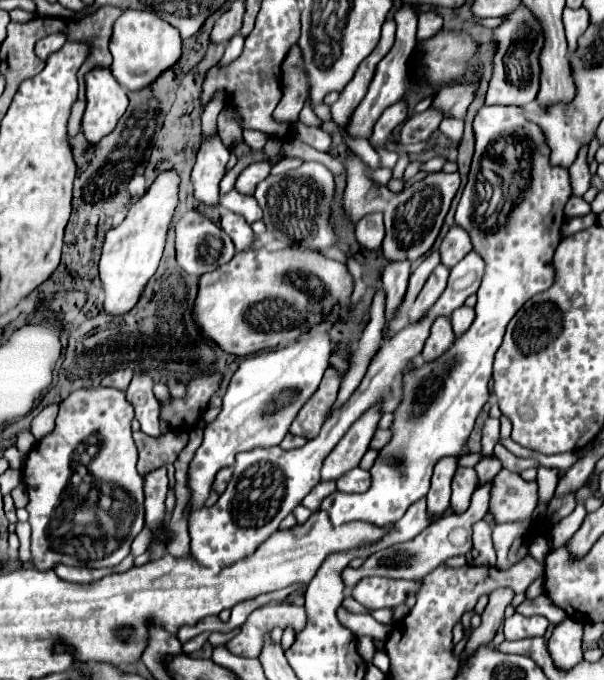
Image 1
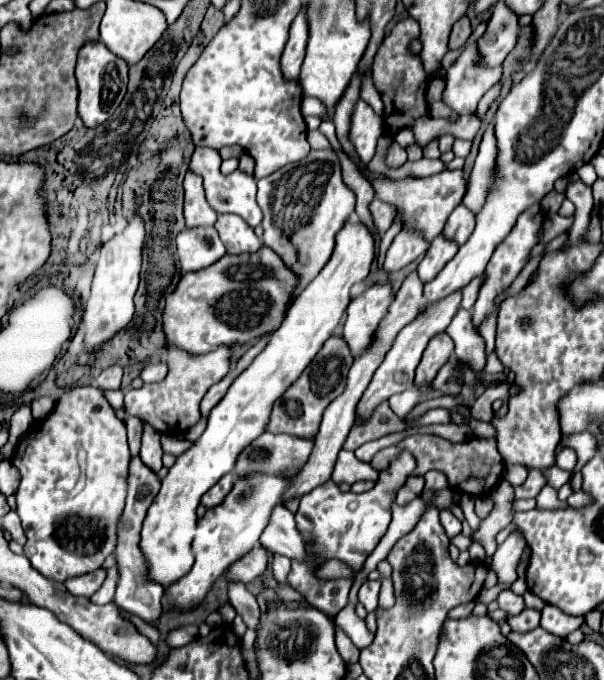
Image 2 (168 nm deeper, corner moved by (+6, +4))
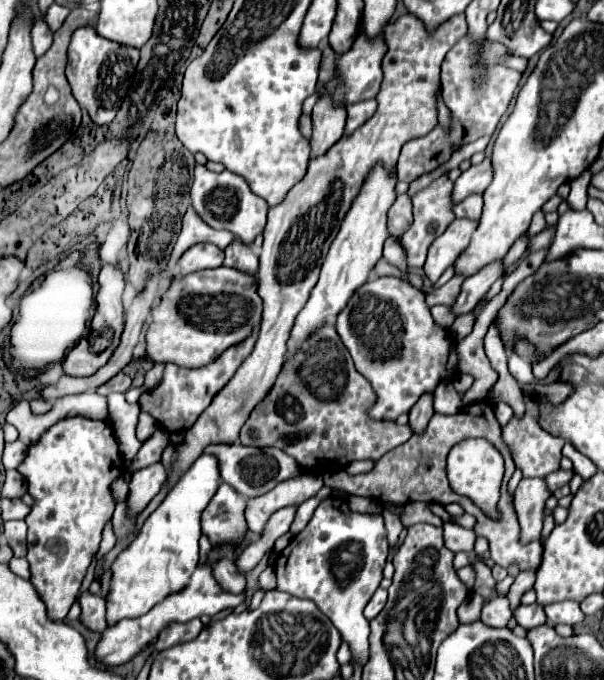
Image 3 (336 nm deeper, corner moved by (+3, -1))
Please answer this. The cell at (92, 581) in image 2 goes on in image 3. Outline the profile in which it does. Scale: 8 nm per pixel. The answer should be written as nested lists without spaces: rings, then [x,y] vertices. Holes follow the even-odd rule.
[[[85,592],[81,598],[79,598],[79,604],[81,604],[81,624],[85,628],[89,628],[91,632],[103,632],[107,628],[107,622],[103,620],[103,608],[105,608],[105,600],[97,594],[89,594]]]

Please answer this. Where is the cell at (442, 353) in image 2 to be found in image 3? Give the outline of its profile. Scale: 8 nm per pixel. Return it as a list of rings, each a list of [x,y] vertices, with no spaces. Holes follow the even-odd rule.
[[[421,396],[421,400],[409,412],[409,426],[413,434],[423,434],[433,416],[433,396]]]

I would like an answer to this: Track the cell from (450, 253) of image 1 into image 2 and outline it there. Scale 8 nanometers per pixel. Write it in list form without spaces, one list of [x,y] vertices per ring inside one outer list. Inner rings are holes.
[[[458,205],[452,211],[452,215],[448,217],[442,235],[456,241],[458,245],[462,245],[472,235],[472,231],[474,231],[474,215],[466,207]]]

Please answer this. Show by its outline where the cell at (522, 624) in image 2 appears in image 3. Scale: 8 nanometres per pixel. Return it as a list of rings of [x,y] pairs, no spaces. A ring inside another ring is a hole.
[[[535,602],[535,604],[529,604],[529,606],[519,604],[519,606],[513,610],[513,616],[515,616],[517,622],[519,622],[523,628],[527,628],[527,630],[545,624],[545,620],[547,620],[543,606],[537,604],[537,602]]]

